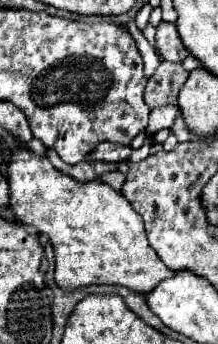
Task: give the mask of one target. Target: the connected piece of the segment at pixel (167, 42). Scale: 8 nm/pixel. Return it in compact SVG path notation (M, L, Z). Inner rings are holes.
M159 23L157 35L155 35L155 51L165 61L181 63L189 53L181 43L181 37L177 33L177 27L173 23Z

